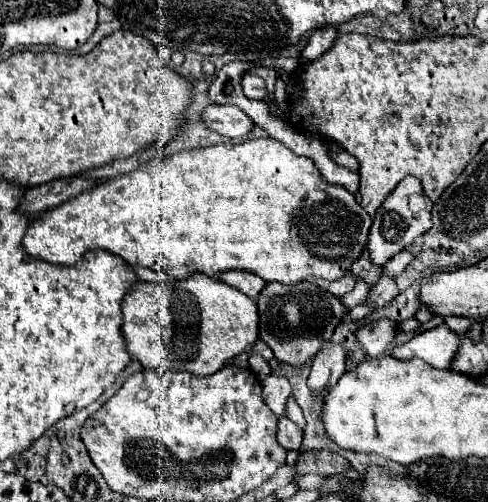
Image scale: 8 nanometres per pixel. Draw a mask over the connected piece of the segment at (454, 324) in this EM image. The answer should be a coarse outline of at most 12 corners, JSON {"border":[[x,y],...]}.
{"border":[[444,317],[452,331],[462,333],[470,327],[466,317]]}

